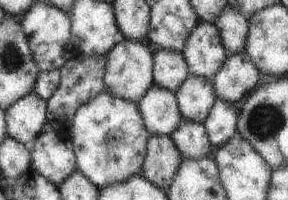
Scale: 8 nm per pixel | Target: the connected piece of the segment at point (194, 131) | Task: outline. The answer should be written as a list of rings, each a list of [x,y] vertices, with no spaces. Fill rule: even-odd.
[[[182,118],[169,138],[176,146],[182,159],[199,160],[211,155],[212,147],[206,137],[203,124],[197,124]]]

